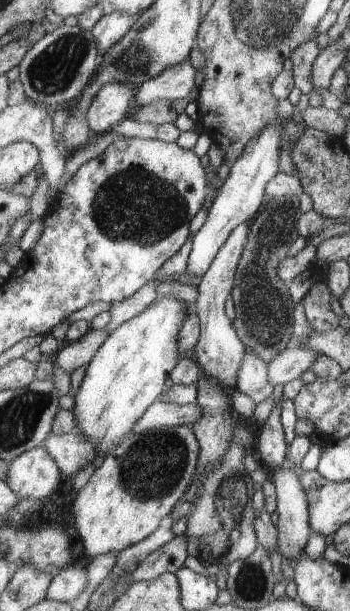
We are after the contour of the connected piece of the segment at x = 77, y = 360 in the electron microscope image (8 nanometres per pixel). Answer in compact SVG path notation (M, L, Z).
M91 329L80 341L69 344L64 343L62 349L51 358L60 367L56 372L62 370L67 374L71 374L77 368L87 368L108 335L104 329Z

